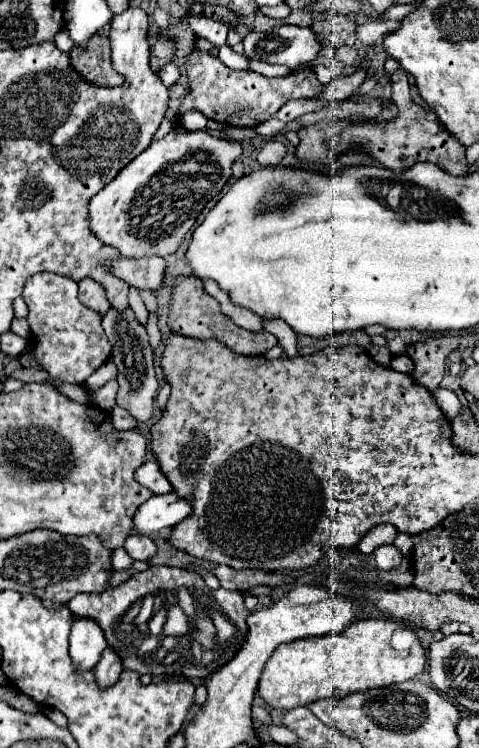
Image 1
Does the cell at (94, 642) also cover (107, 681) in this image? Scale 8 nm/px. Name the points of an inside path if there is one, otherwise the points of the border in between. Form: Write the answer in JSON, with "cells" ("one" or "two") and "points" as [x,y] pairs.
{"cells":"two","points":[[93,672],[95,670],[95,667],[97,666],[97,663],[99,663],[99,661],[101,660],[103,653],[107,650],[108,646]]}

